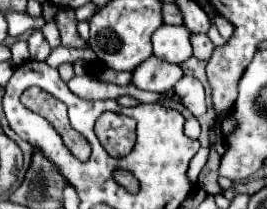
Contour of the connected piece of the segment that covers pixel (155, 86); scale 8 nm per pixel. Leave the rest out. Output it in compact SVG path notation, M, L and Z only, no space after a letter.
M153 55L133 71L133 85L143 91L163 93L171 91L181 77L183 77L181 65L167 63Z

